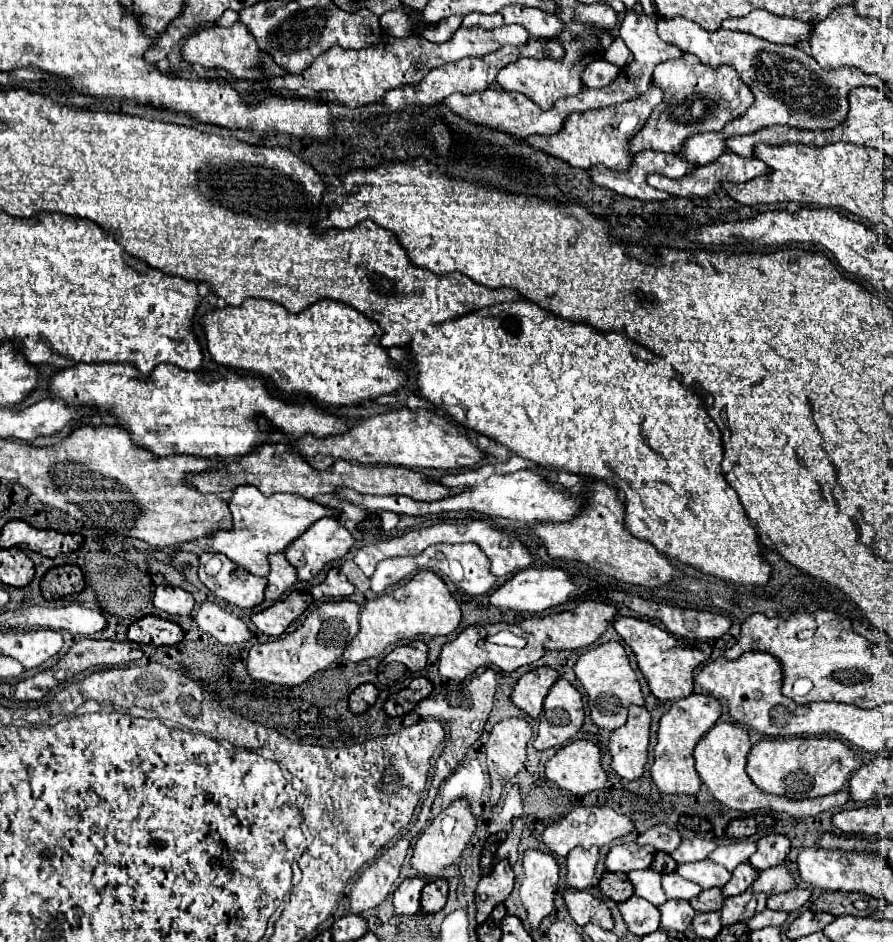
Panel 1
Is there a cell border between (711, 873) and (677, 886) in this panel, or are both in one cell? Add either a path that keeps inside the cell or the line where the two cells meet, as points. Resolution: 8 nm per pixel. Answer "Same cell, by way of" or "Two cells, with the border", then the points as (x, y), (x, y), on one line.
Two cells, with the border (676, 871), (680, 876), (682, 876), (682, 878), (687, 878), (688, 880), (691, 880), (692, 882), (699, 884), (700, 886), (702, 886), (703, 889)

